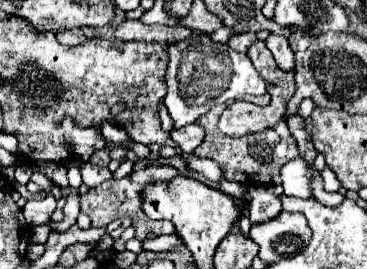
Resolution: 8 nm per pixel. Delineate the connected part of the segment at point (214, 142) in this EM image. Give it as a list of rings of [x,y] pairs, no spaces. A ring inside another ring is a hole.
[[[278,121],[274,125],[274,133],[258,133],[258,137],[248,135],[248,137],[234,139],[234,137],[228,137],[216,129],[206,135],[202,145],[198,145],[194,153],[198,157],[206,157],[206,159],[216,161],[222,167],[228,181],[236,181],[236,183],[250,187],[252,183],[280,185],[280,175],[278,175],[280,167],[284,163],[288,163],[290,159],[298,157],[298,147],[296,147],[294,137],[288,131],[286,121]]]

